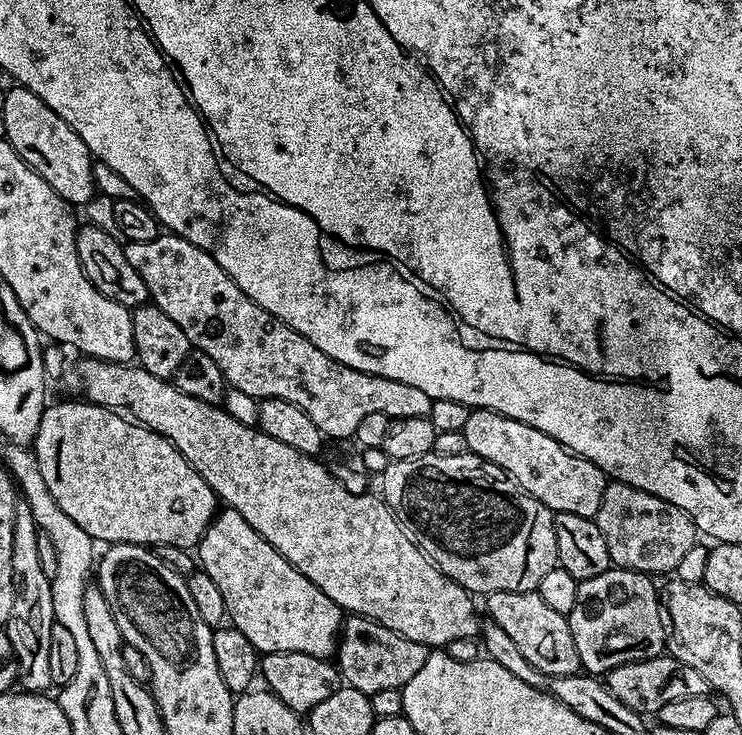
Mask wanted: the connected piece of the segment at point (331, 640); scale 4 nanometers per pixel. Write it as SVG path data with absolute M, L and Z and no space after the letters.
M225 507L217 511L211 526L200 539L198 564L218 585L222 599L226 602L231 627L246 634L257 653L301 652L325 658L335 653L342 623L342 610L321 588L314 586L310 578L306 578L298 569L292 567L292 563L276 547L259 536L246 522L246 518L238 514L238 510Z

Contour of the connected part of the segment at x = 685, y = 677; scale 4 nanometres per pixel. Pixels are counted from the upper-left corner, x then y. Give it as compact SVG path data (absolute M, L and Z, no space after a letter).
M661 654L649 660L626 662L606 674L606 685L610 694L614 694L623 705L641 714L654 714L678 698L698 698L709 695L710 689L702 674L693 667L675 660L669 654Z

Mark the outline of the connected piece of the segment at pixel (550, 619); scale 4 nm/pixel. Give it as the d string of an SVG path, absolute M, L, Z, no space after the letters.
M539 591L534 592L489 592L487 615L497 623L511 641L521 650L530 666L543 672L546 677L574 675L581 671L578 650L570 634L568 618L558 614L542 602Z

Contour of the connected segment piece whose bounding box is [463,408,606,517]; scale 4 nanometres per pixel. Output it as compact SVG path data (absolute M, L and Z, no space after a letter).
M473 408L469 411L463 434L468 451L501 468L505 476L511 476L525 492L529 492L535 500L545 504L554 514L565 512L566 514L595 517L596 511L602 506L606 487L604 471L594 466L594 462L574 452L569 452L564 445L550 438L550 434L542 434L542 430L534 430L534 426L526 426L526 422L518 422L514 418L485 408Z

